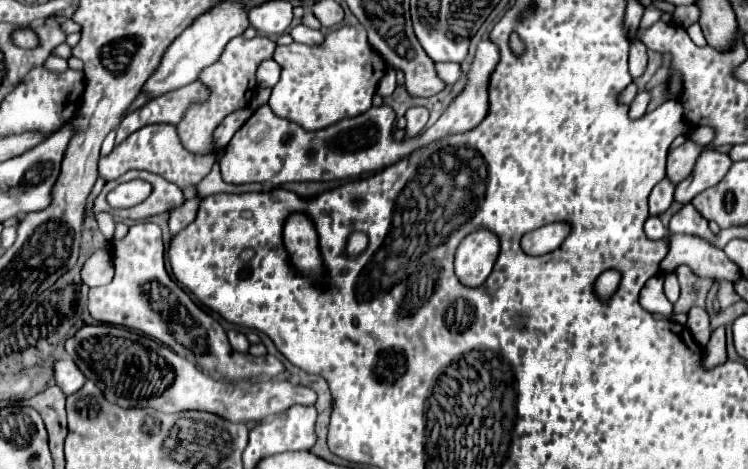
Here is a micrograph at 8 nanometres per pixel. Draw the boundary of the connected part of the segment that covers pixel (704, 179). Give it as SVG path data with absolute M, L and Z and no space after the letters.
M703 150L697 158L691 174L681 180L681 184L675 190L675 202L687 204L691 202L699 192L715 186L731 168L731 158L721 152Z

